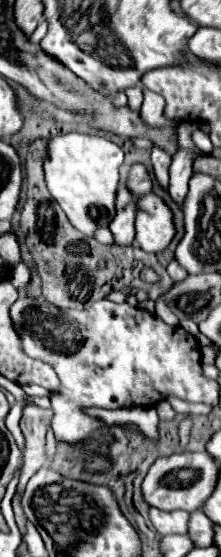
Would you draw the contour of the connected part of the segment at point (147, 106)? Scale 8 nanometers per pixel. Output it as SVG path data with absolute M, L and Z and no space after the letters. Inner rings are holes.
M143 88L143 94L145 94L145 100L143 100L143 106L141 106L141 116L143 120L149 124L149 126L165 126L165 116L163 116L163 106L165 106L165 100L151 92L149 88Z

